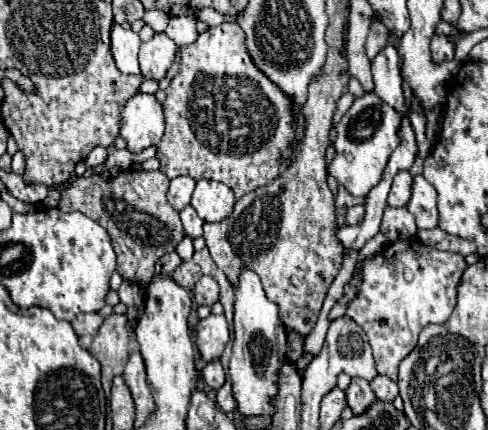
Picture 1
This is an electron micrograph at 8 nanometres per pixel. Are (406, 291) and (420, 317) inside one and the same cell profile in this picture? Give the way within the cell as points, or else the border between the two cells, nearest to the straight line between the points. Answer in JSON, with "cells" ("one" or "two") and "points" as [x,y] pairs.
{"cells":"one","points":[[424,314]]}

